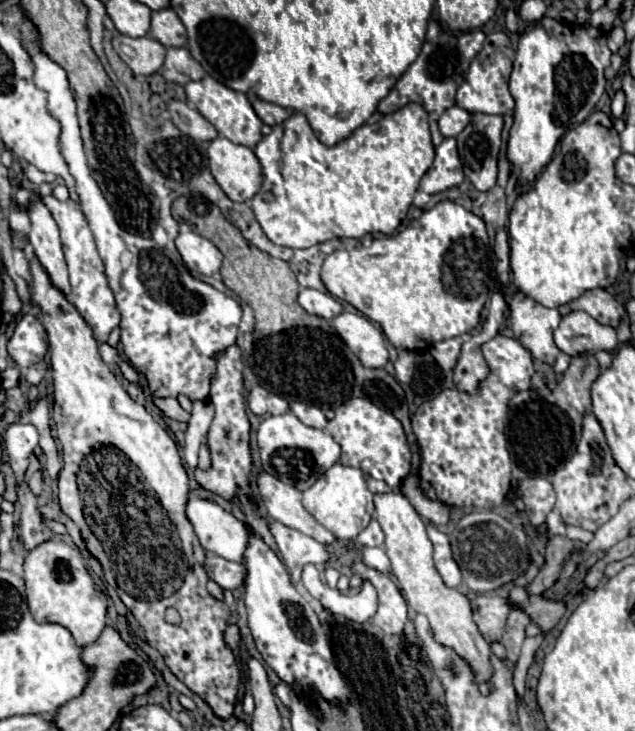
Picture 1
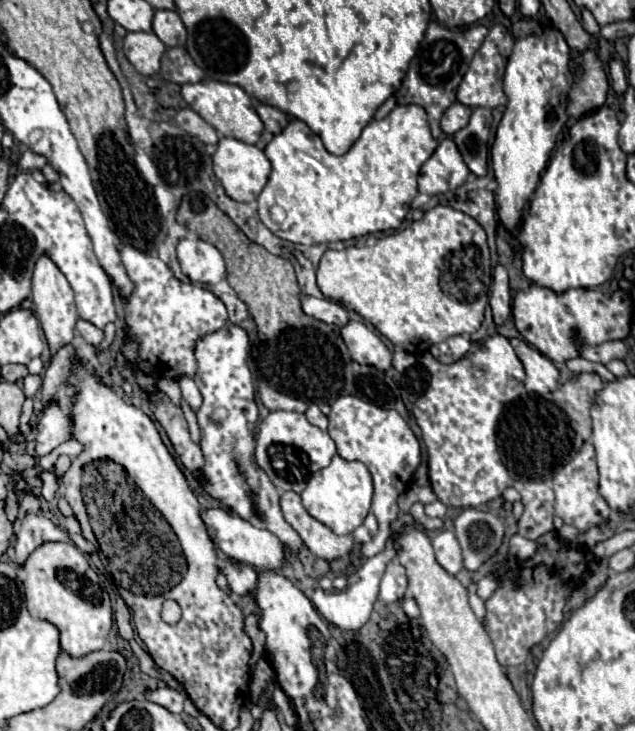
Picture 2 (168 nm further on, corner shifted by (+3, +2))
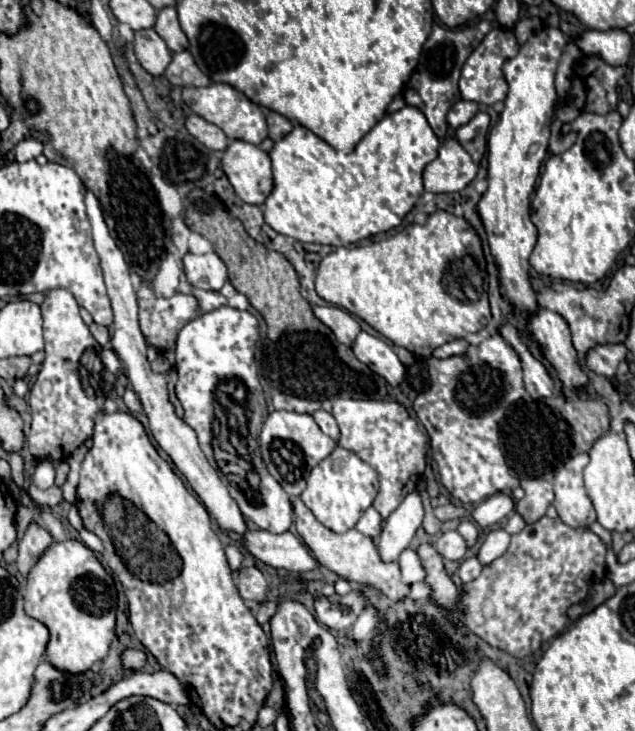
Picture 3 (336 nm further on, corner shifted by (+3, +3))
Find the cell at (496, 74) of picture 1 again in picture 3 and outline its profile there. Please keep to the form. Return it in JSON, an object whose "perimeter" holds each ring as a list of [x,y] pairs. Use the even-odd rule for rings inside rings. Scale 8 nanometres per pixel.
{"perimeter":[[[493,28],[483,42],[471,52],[471,56],[467,58],[463,70],[461,70],[461,78],[459,78],[459,92],[463,96],[463,100],[473,100],[479,102],[483,106],[491,106],[499,100],[505,100],[507,96],[507,82],[503,78],[503,64],[513,58],[519,52],[519,44],[517,38],[513,34],[513,30],[505,30],[505,28]]]}

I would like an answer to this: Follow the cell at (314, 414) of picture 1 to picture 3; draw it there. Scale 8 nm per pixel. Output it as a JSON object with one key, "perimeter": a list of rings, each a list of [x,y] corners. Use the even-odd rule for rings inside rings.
{"perimeter":[[[317,410],[317,412],[313,414],[313,418],[315,418],[317,426],[319,426],[329,438],[333,438],[335,442],[339,440],[339,426],[337,426],[335,418],[333,418],[329,412],[325,412],[325,410]]]}

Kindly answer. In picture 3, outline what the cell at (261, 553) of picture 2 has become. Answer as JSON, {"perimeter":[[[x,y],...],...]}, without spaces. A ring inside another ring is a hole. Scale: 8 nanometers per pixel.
{"perimeter":[[[249,530],[245,536],[247,550],[261,562],[291,572],[309,572],[319,562],[309,554],[305,544],[291,532],[271,534],[267,530]]]}

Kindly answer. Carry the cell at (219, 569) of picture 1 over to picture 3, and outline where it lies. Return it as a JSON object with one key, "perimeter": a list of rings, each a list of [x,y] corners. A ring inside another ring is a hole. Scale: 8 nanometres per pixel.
{"perimeter":[[[255,566],[239,570],[237,588],[239,588],[239,594],[241,594],[243,600],[263,602],[265,596],[267,596],[267,580],[261,574],[261,570],[257,570]]]}

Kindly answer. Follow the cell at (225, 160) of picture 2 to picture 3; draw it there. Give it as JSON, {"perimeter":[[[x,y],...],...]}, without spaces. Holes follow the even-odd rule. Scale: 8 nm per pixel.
{"perimeter":[[[233,140],[221,160],[223,172],[233,184],[237,196],[247,204],[263,204],[271,194],[271,160],[255,144]]]}

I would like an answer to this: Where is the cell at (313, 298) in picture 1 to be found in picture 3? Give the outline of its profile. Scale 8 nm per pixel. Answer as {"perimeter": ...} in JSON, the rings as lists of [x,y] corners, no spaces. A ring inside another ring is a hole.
{"perimeter":[[[313,306],[313,312],[327,328],[331,328],[331,332],[335,334],[335,338],[341,344],[351,348],[351,342],[355,342],[359,330],[361,330],[351,314],[347,314],[345,310],[337,308],[337,306]]]}

